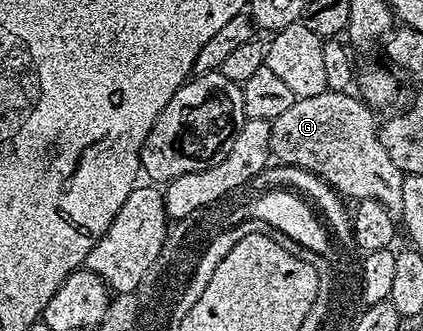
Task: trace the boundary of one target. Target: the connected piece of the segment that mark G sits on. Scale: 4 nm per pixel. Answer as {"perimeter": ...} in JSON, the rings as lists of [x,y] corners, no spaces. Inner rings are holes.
{"perimeter":[[[325,91],[313,94],[313,98],[296,98],[293,106],[271,121],[271,154],[280,165],[288,168],[303,168],[330,184],[340,196],[351,202],[372,200],[381,202],[385,210],[399,218],[403,214],[404,172],[397,170],[379,137],[380,121],[375,121],[376,113],[364,104],[358,95],[350,91]]]}

